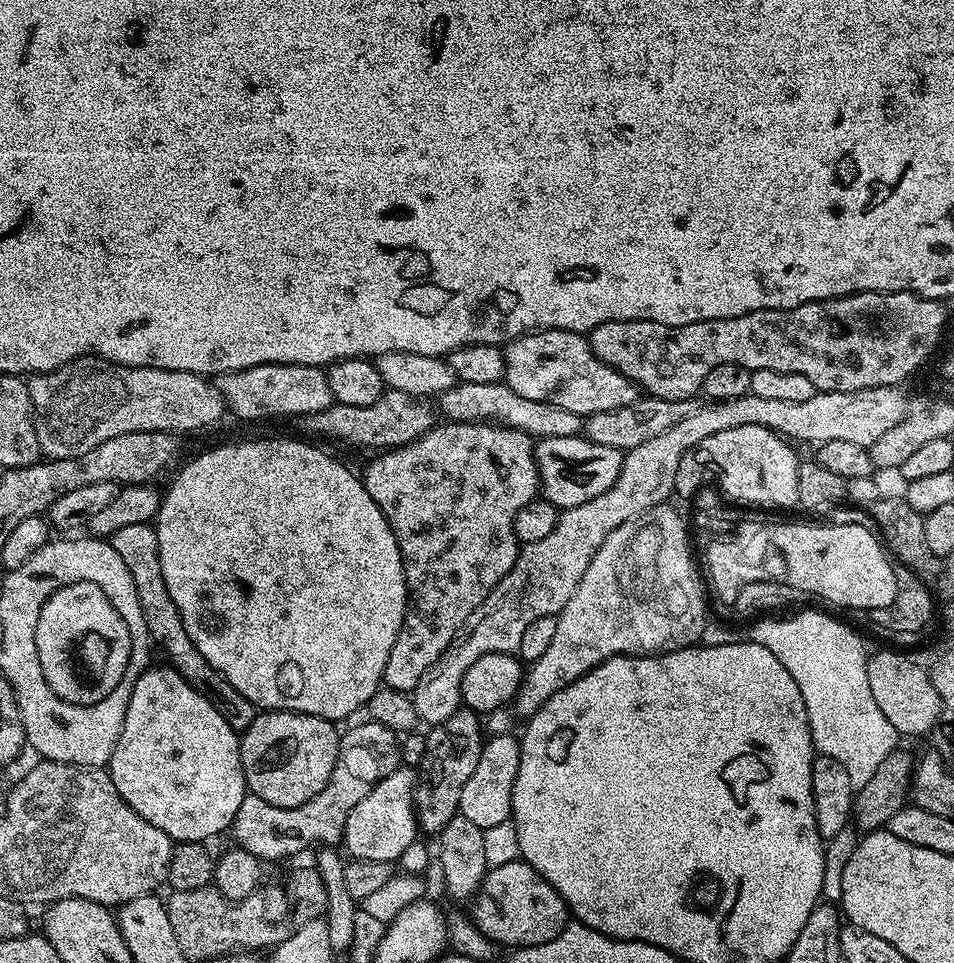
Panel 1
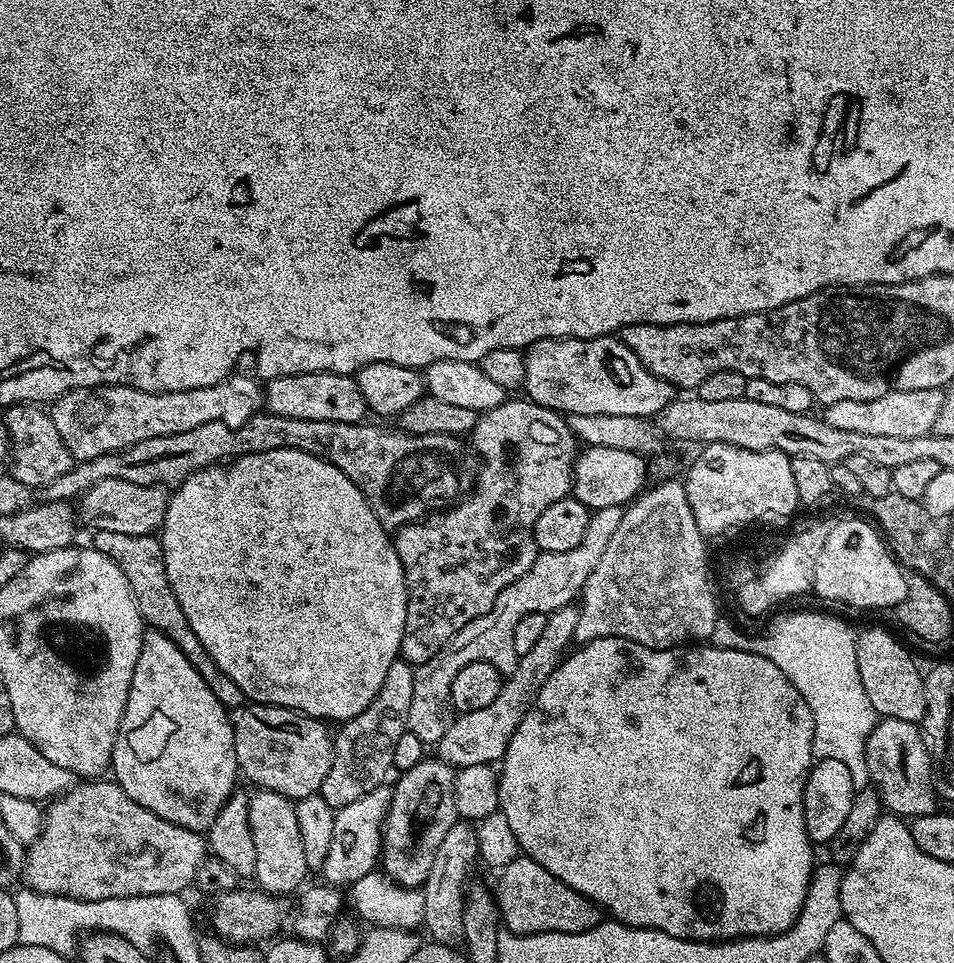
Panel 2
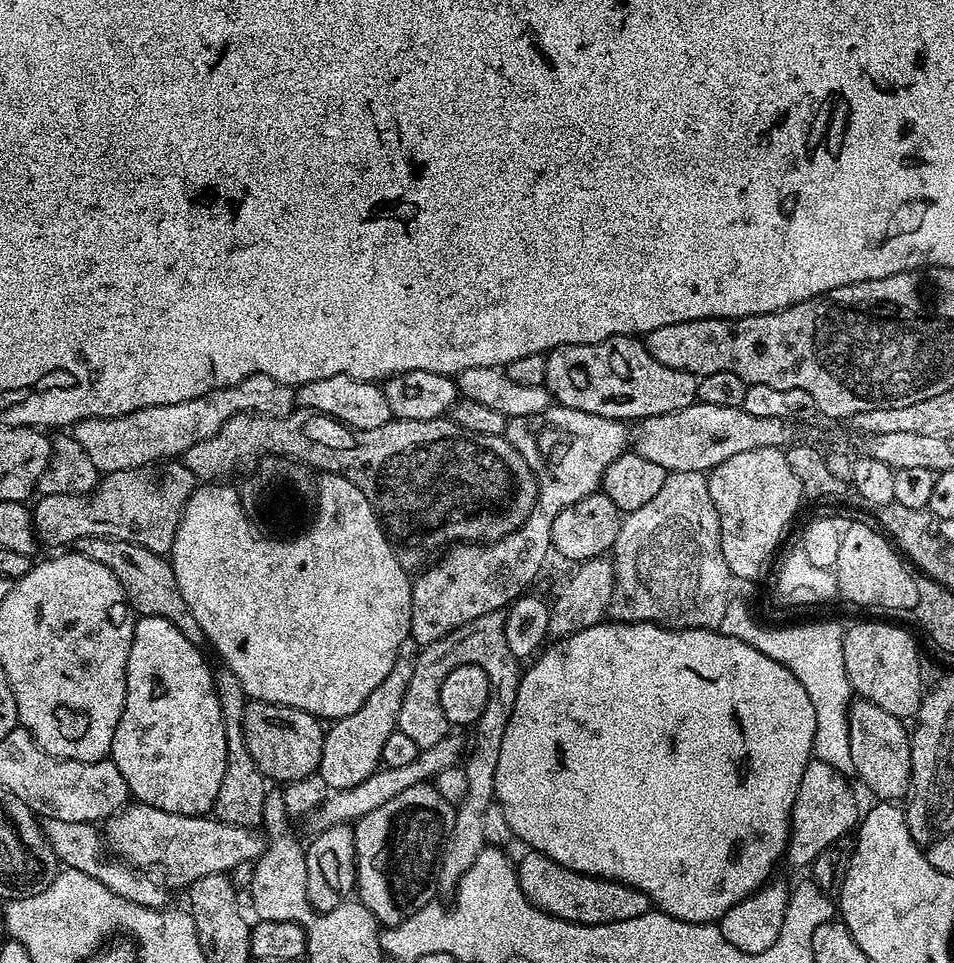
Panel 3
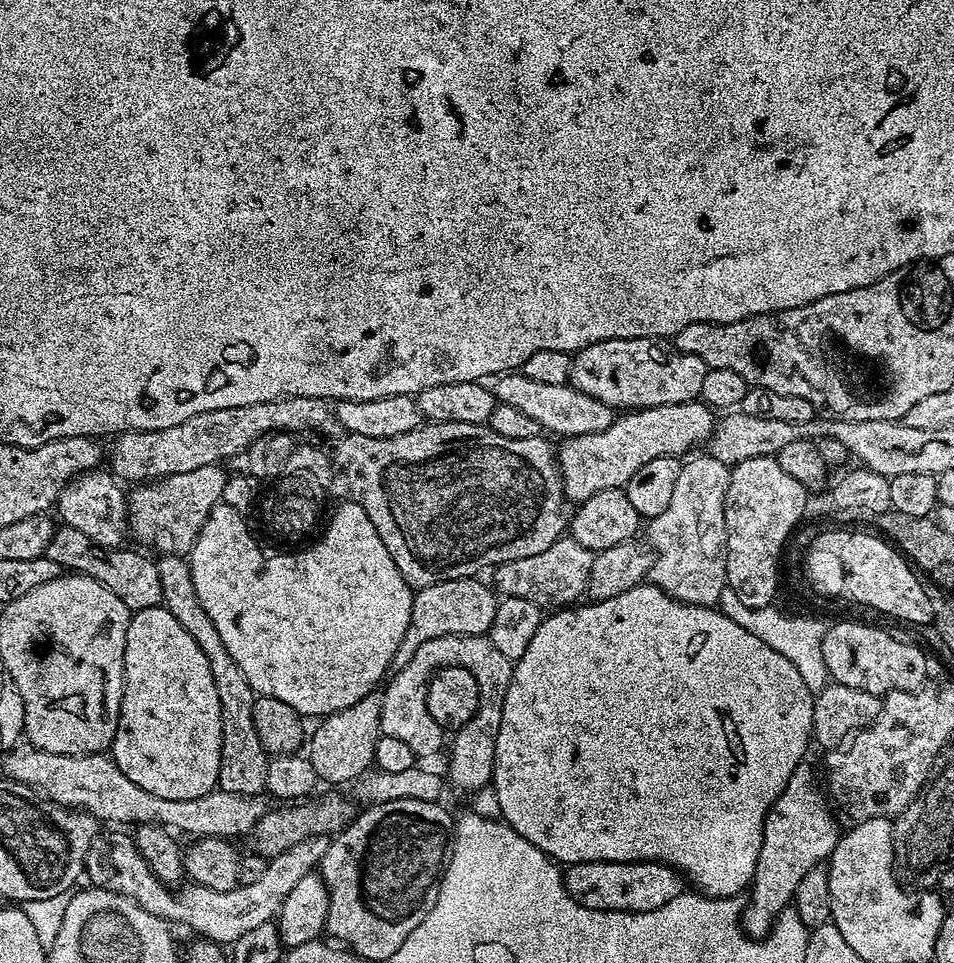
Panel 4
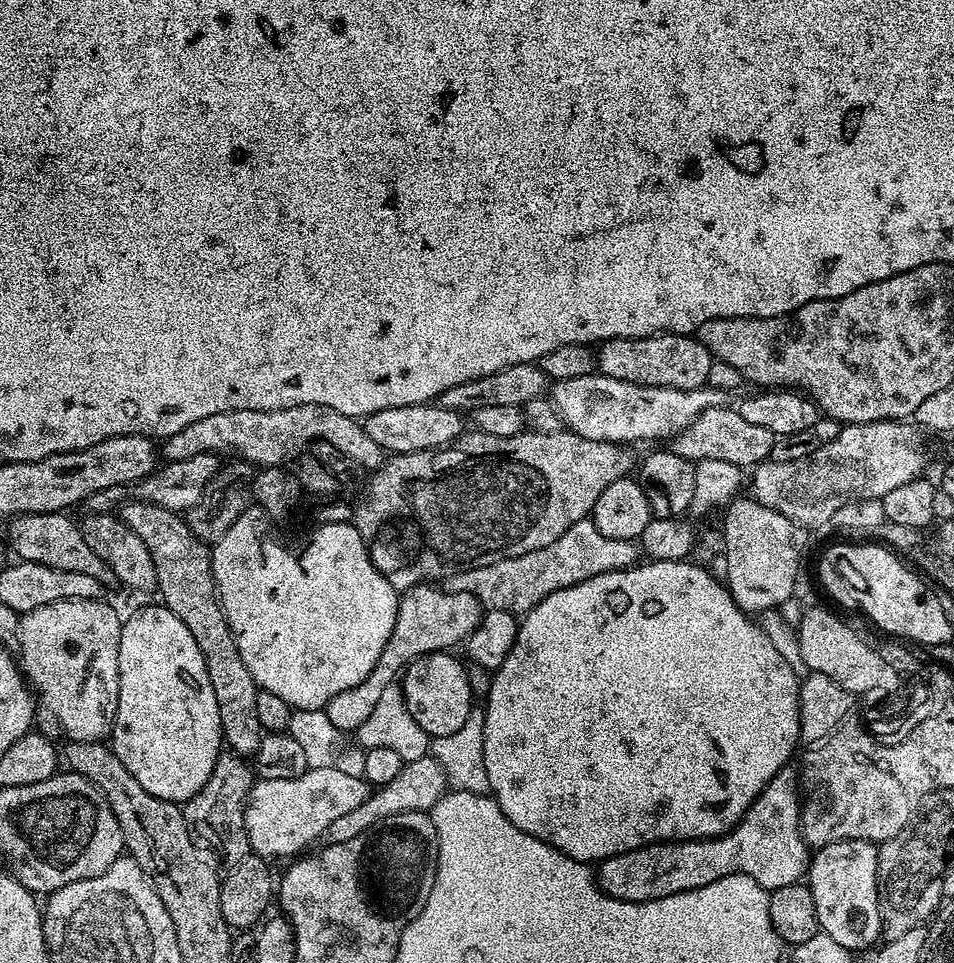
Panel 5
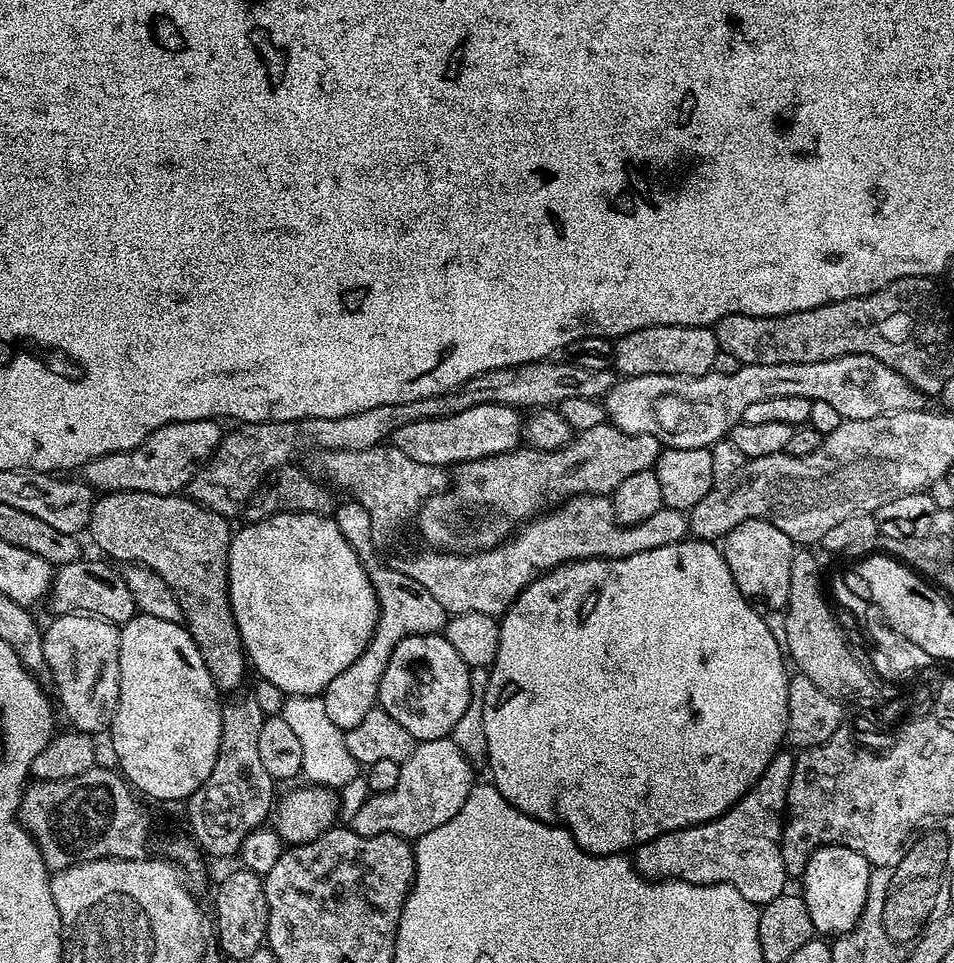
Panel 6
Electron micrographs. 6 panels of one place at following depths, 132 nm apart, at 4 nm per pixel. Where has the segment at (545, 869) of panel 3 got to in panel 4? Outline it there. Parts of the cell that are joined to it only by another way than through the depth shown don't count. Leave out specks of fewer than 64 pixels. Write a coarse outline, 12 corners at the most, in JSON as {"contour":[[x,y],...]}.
{"contour":[[654,860],[578,862],[564,891],[590,910],[649,912],[685,891]]}

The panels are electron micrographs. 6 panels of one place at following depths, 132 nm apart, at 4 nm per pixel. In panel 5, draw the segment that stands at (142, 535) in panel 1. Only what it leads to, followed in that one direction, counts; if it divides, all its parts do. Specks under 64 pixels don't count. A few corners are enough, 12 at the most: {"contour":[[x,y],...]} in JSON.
{"contour":[[64,512],[7,521],[20,560],[98,578],[116,576]]}

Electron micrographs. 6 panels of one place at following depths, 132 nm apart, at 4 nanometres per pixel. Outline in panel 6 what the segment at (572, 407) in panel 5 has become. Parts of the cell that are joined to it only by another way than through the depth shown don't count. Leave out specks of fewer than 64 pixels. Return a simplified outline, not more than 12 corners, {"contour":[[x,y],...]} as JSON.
{"contour":[[866,354],[734,374],[646,374],[603,397],[607,423],[664,448],[711,449],[762,398],[844,420],[926,397]]}

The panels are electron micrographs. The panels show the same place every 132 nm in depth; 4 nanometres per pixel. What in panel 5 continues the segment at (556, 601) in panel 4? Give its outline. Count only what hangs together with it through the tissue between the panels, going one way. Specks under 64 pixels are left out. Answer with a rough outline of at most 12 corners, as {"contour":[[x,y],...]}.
{"contour":[[591,518],[550,546],[449,576],[449,592],[523,614],[556,590],[633,567]]}

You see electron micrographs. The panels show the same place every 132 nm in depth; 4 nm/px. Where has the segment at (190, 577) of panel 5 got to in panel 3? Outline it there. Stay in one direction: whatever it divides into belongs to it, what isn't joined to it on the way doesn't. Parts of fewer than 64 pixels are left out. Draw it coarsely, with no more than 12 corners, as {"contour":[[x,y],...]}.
{"contour":[[215,669],[226,774],[214,816],[256,828],[270,788],[244,737],[242,682]]}

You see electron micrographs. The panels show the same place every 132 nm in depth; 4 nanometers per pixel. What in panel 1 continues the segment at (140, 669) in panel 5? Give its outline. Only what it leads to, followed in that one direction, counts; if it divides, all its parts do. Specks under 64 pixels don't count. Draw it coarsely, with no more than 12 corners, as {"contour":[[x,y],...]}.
{"contour":[[171,666],[130,694],[110,775],[172,841],[227,833],[240,736]]}

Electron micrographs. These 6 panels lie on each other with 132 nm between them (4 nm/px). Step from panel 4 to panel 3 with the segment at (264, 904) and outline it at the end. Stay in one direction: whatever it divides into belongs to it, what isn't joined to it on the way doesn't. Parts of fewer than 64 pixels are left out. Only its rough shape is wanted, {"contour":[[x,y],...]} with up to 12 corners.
{"contour":[[45,819],[57,861],[140,906],[169,889],[113,854],[96,824]]}

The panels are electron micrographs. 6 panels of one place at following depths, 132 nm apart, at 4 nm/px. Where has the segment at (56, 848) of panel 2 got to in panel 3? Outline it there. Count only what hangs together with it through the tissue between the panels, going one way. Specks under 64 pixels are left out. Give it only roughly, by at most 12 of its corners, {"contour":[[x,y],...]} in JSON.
{"contour":[[129,803],[106,843],[173,889],[228,874],[265,837],[207,816]]}

